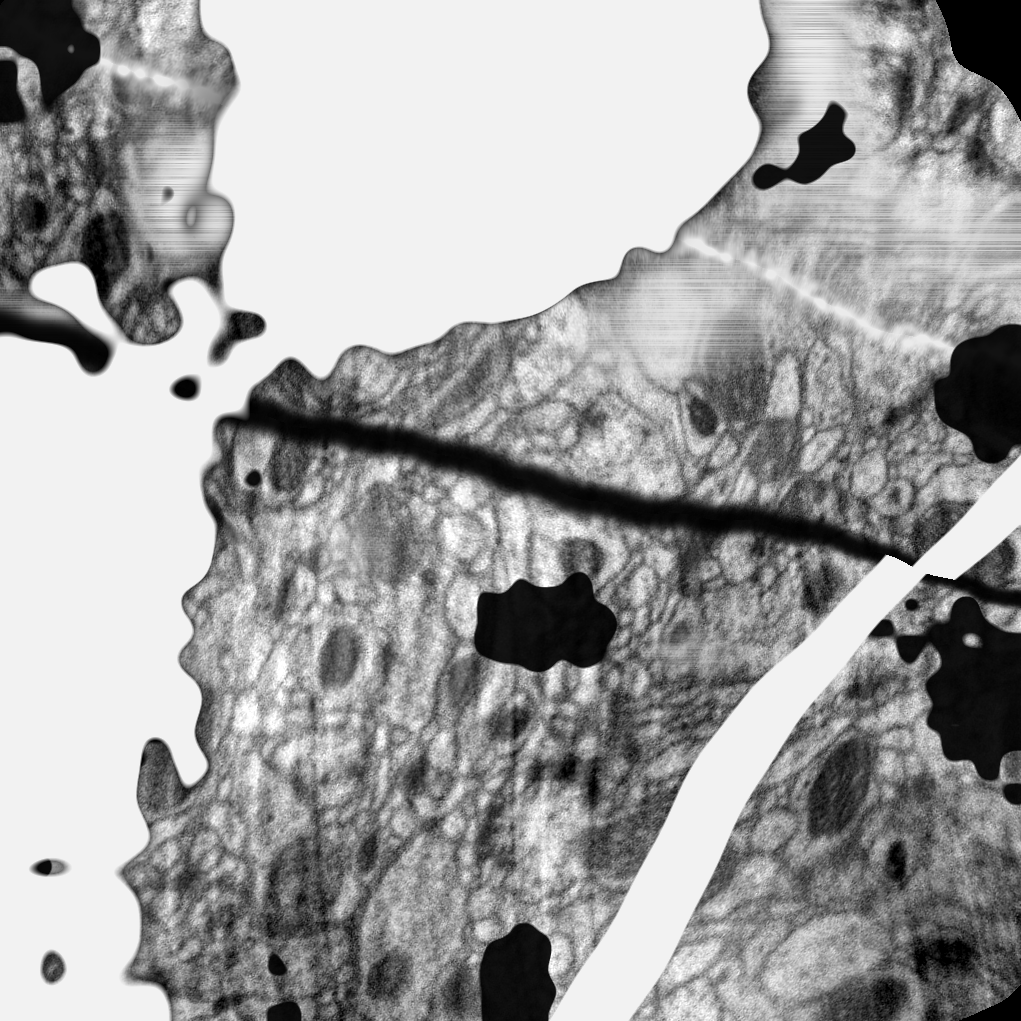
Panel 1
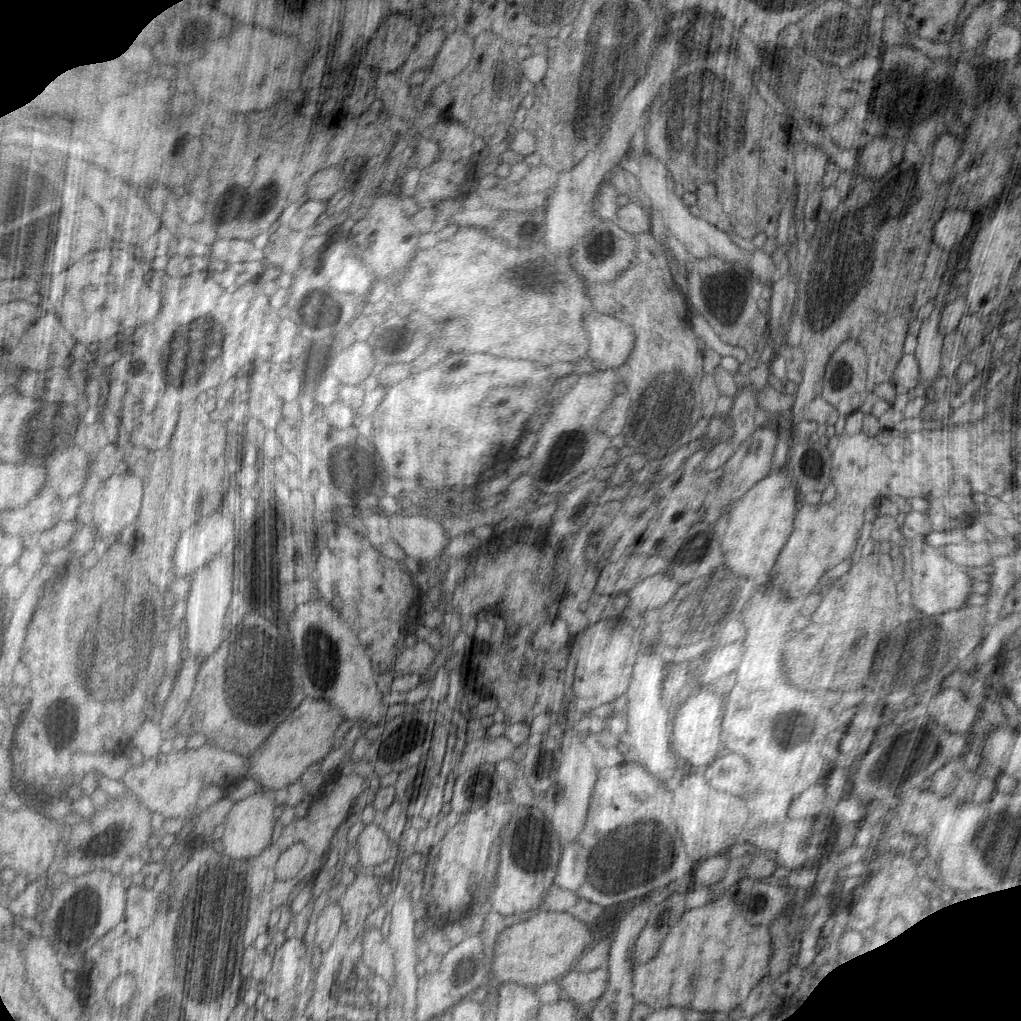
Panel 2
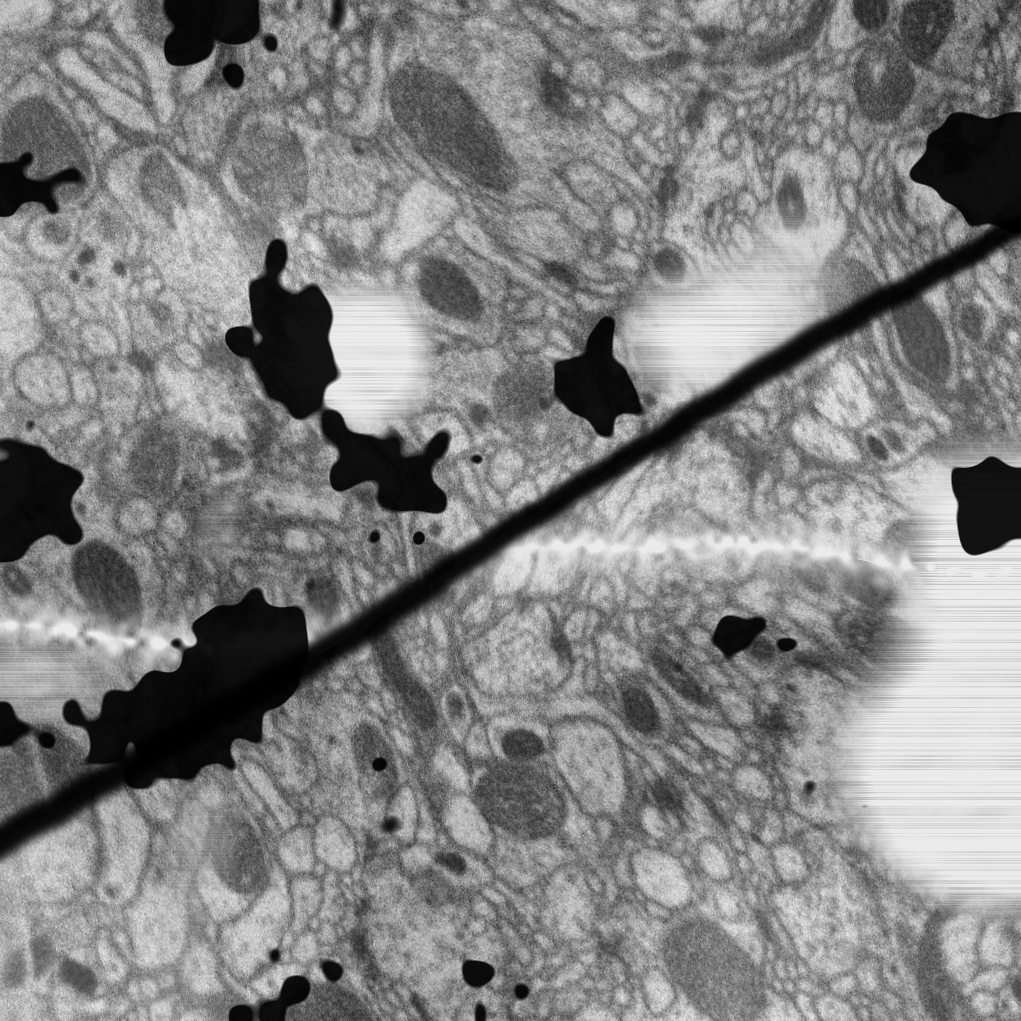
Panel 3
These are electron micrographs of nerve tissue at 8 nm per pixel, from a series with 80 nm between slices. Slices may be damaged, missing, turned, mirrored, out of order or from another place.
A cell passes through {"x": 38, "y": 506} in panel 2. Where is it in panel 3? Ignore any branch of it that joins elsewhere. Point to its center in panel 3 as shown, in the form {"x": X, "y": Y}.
{"x": 308, "y": 892}

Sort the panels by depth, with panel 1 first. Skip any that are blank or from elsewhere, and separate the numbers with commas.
1, 3, 2

